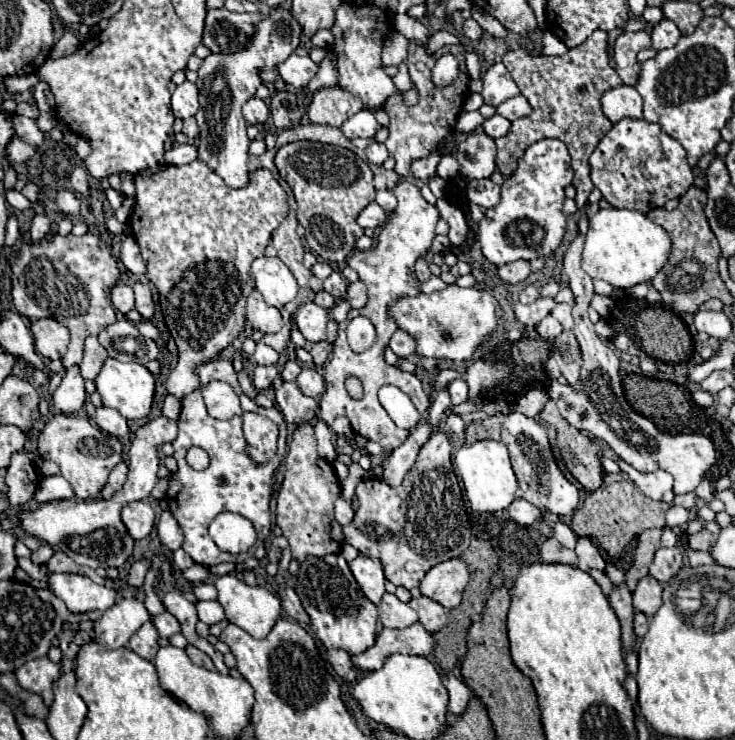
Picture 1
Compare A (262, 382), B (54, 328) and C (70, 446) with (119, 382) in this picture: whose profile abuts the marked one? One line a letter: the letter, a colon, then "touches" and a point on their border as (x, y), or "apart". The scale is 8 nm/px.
A: apart
B: apart
C: apart

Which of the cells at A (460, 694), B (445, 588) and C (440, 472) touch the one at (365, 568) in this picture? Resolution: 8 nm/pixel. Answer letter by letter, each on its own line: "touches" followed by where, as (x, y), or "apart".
A: apart
B: apart
C: touches (378, 560)

